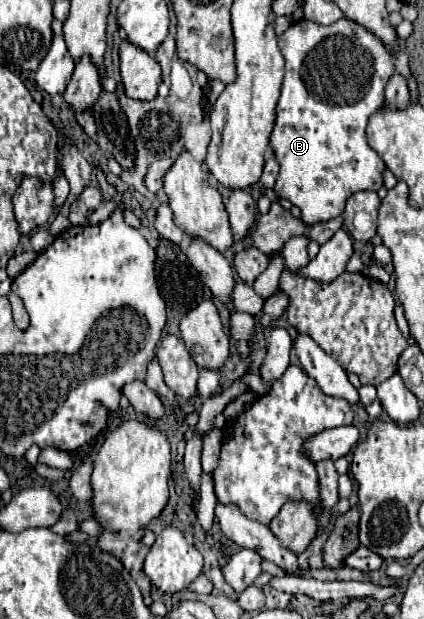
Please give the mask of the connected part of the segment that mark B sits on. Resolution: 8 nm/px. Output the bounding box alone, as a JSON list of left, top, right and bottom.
[271,19,395,227]

